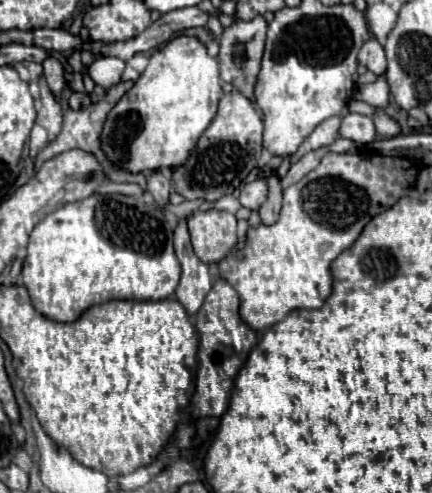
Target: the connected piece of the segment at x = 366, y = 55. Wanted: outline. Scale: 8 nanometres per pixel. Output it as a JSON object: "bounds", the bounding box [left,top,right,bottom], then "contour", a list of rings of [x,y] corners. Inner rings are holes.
{"bounds":[358,38,386,74],"contour":[[[370,38],[358,52],[358,62],[364,64],[374,74],[384,74],[386,70],[386,56],[384,48],[376,38]]]}

